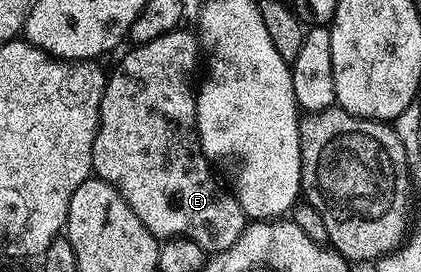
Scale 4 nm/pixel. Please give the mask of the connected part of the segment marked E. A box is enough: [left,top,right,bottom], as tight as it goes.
[91,31,249,254]

